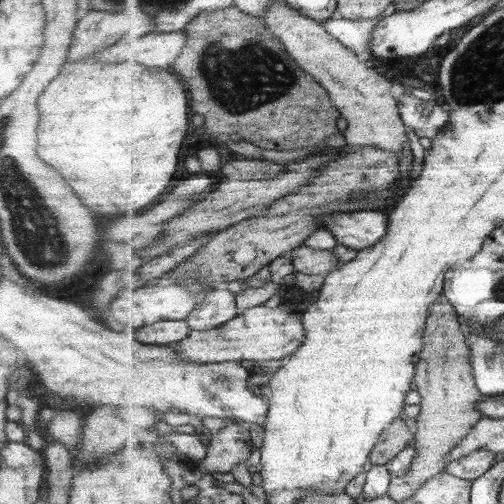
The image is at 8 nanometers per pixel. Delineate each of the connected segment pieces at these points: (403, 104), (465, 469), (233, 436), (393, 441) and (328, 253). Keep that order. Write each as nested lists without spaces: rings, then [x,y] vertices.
[[[402,94],[398,98],[400,116],[404,123],[416,131],[417,136],[429,139],[435,138],[448,126],[449,109],[443,104],[433,101],[421,100],[411,94]]]
[[[482,448],[471,451],[471,454],[459,457],[450,462],[446,468],[448,473],[465,480],[477,480],[488,470],[491,470],[497,460],[497,456],[489,449]]]
[[[227,422],[226,427],[211,432],[207,456],[199,461],[199,470],[210,472],[232,472],[243,461],[246,462],[255,449],[248,425]]]
[[[405,416],[395,419],[389,428],[383,432],[382,438],[375,445],[371,453],[370,462],[373,465],[386,465],[390,463],[400,452],[414,442],[415,434],[405,422]]]
[[[302,245],[291,251],[289,256],[296,272],[303,274],[319,274],[325,277],[345,266],[332,250],[315,250]]]

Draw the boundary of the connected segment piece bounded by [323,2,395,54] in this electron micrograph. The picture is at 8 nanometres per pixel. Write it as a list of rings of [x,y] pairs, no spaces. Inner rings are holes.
[[[394,2],[389,4],[389,8],[379,17],[373,20],[349,20],[343,16],[333,16],[323,22],[325,29],[331,33],[331,36],[337,38],[339,42],[347,48],[355,51],[355,54],[363,52],[371,53],[371,38],[377,28],[376,24],[387,15],[394,13]]]

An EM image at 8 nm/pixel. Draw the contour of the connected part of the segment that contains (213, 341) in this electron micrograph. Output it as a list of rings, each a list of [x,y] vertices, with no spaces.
[[[279,304],[277,307],[268,308],[264,305],[248,308],[244,313],[233,318],[223,326],[211,330],[192,330],[192,333],[180,343],[173,346],[178,350],[180,359],[184,361],[199,361],[200,363],[220,363],[227,361],[253,360],[256,363],[265,360],[287,360],[302,344],[306,342],[306,328],[302,321],[302,313],[295,312],[291,305]]]

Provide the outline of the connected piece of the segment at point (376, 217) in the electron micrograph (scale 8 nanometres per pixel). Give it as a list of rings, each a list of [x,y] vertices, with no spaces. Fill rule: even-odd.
[[[369,208],[329,213],[322,220],[339,243],[356,251],[377,244],[387,234],[388,224],[389,215]]]

